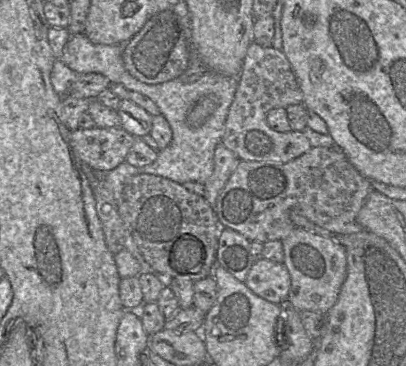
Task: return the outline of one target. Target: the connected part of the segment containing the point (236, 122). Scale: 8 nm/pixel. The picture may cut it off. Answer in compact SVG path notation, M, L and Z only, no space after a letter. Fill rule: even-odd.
M253 42L243 62L239 85L229 110L222 144L241 161L288 163L308 152L312 146L302 131L277 132L267 123L267 113L275 108L302 104L303 94L282 50Z

